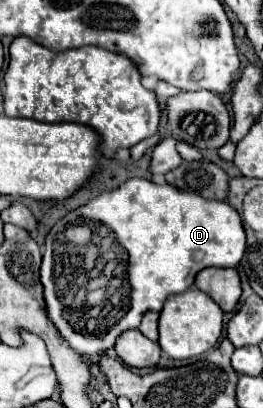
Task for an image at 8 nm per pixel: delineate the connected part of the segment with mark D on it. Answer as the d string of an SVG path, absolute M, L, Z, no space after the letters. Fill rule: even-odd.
M129 179L119 189L67 213L53 225L45 241L41 283L47 317L67 345L85 359L113 349L115 339L127 329L137 329L147 311L161 311L167 297L187 291L201 269L237 267L245 253L241 217L229 203L205 201L195 193L155 185L147 179Z

